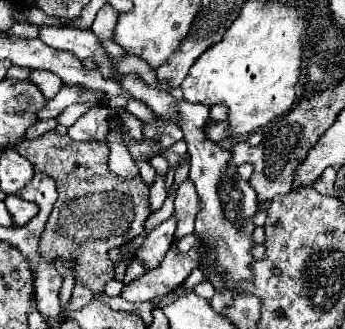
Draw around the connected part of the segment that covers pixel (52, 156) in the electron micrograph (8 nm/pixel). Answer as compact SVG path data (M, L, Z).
M52 130L34 140L20 142L16 150L34 164L36 172L48 174L56 180L58 186L56 206L40 236L40 254L50 262L62 258L74 270L74 274L80 274L76 276L76 280L82 280L84 284L88 284L88 288L94 290L94 294L100 294L104 290L104 284L114 278L114 264L108 260L108 250L124 246L144 230L144 222L150 216L150 186L146 186L142 176L136 176L132 180L120 180L118 176L110 174L108 146L104 142L76 142L70 136L60 136Z

